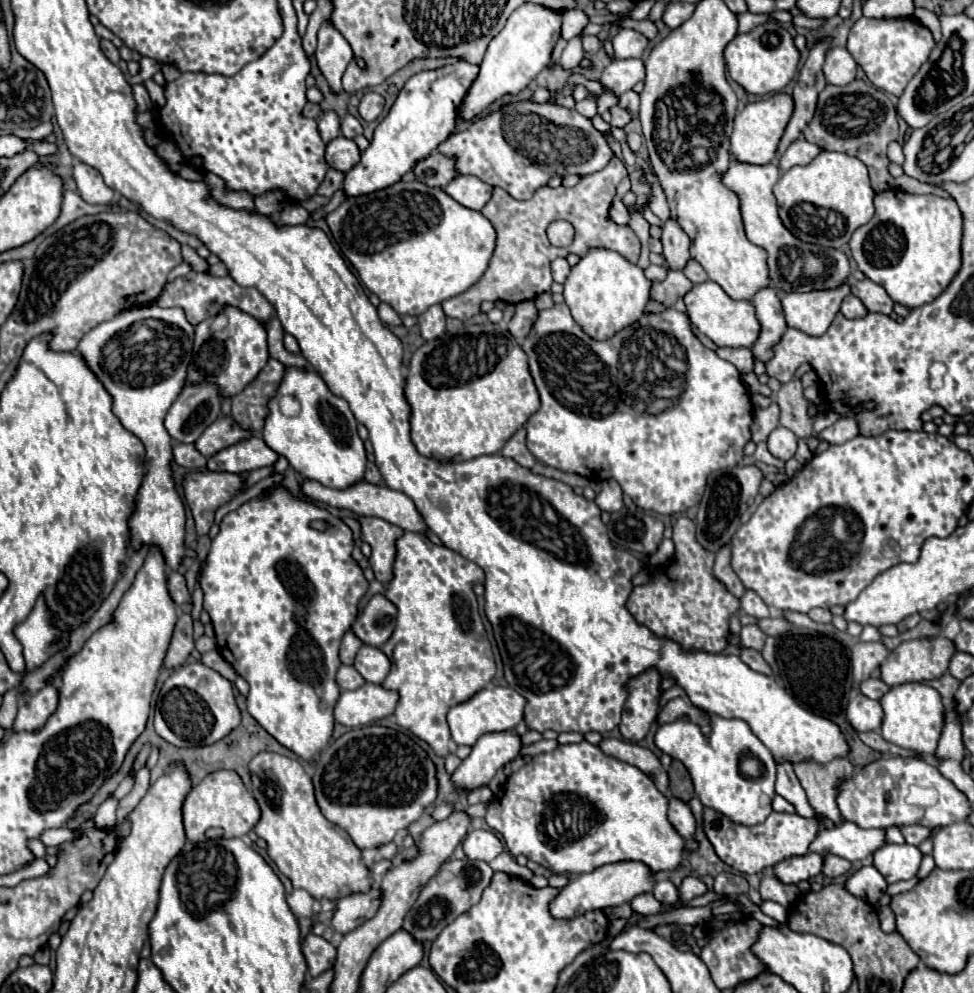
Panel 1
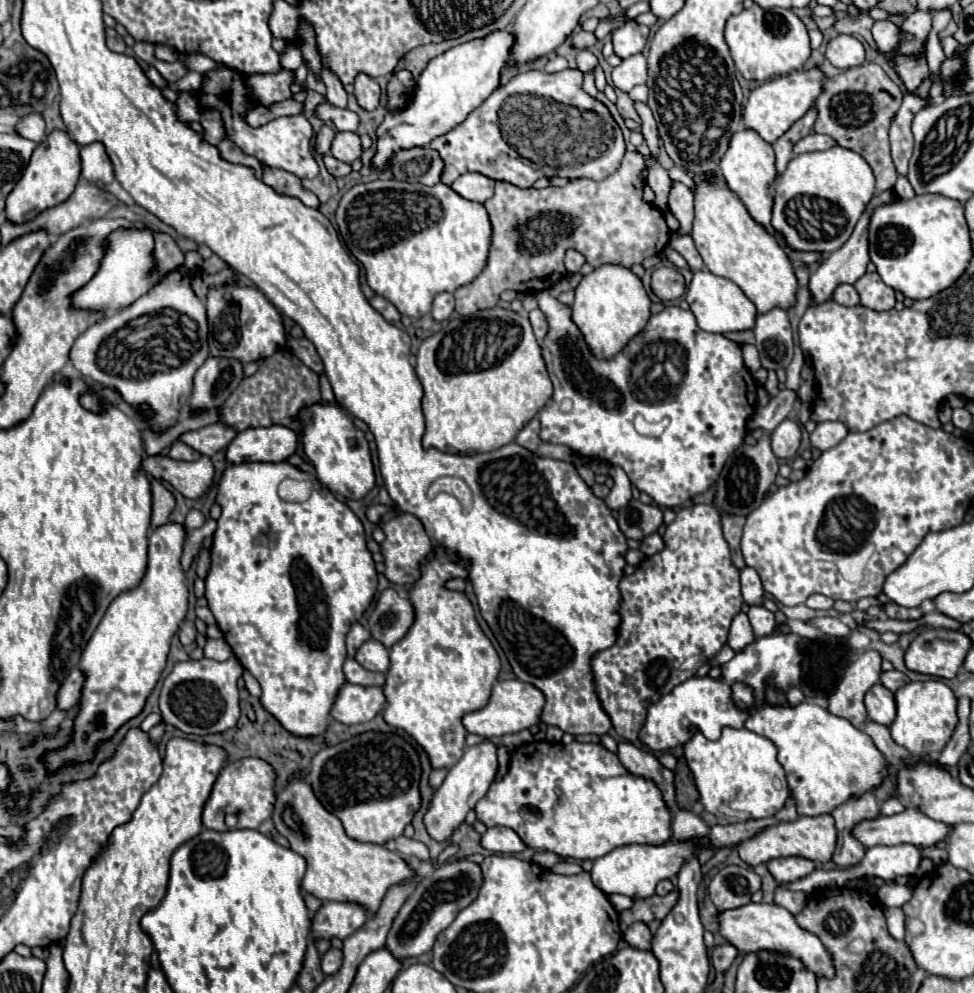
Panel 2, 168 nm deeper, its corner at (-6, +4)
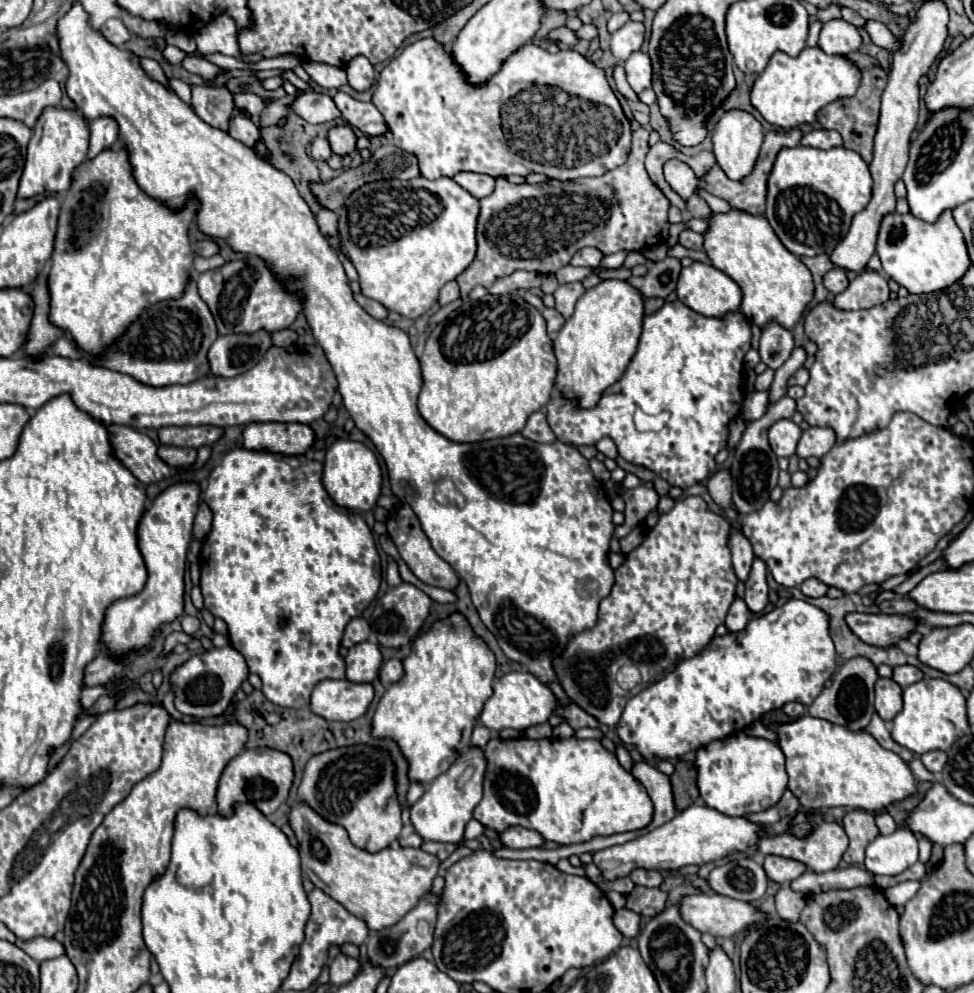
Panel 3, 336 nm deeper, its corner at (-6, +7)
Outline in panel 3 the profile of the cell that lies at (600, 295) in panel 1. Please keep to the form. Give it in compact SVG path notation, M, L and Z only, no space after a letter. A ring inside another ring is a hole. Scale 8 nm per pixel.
M603 280L599 286L587 290L575 314L565 322L555 338L555 356L559 364L555 392L565 400L577 400L579 408L593 408L603 392L615 384L631 358L643 326L643 296L623 280Z

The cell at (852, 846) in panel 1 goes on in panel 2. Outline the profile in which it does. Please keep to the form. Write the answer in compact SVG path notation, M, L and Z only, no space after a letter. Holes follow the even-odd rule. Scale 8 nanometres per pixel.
M907 807L899 815L877 815L875 819L859 821L853 827L853 837L865 845L865 849L875 845L901 845L911 843L915 847L935 845L947 839L949 827L945 823L925 817L921 811Z

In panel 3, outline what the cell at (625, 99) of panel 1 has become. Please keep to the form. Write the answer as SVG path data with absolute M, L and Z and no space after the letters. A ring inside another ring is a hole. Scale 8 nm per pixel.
M672 159L665 164L665 178L671 184L671 188L687 200L695 190L697 190L697 176L691 170L689 164L678 159Z

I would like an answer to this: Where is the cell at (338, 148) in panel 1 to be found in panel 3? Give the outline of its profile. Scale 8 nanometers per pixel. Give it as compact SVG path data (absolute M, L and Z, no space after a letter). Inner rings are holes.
M349 124L345 126L333 126L327 134L329 138L329 144L331 144L331 150L333 154L339 154L339 156L345 156L345 154L351 154L355 152L355 132Z

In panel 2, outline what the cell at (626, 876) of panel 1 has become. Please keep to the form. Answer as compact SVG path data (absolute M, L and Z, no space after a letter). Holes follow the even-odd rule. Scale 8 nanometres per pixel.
M665 843L659 847L653 845L623 845L613 849L613 853L607 853L605 857L599 857L593 863L591 879L597 889L601 889L605 895L627 895L631 899L645 899L655 895L655 885L663 879L671 879L679 873L681 865L695 853L695 847L691 843Z

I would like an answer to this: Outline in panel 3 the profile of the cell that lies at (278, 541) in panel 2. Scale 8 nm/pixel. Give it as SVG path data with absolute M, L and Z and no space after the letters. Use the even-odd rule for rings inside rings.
M241 442L233 444L229 452L223 454L221 462L211 470L209 484L205 488L203 500L205 504L213 510L213 528L203 540L201 548L201 592L205 598L205 608L211 610L213 616L221 618L229 626L229 636L231 636L231 646L237 648L243 658L247 660L249 672L257 674L263 680L263 694L267 700L271 700L277 706L307 706L311 698L311 690L319 680L325 678L343 678L345 676L345 662L339 656L339 644L343 638L343 630L347 622L355 616L361 616L361 612L373 602L379 590L381 582L381 564L379 564L379 552L375 548L373 534L369 526L365 524L363 516L337 506L331 496L327 494L321 476L323 476L323 464L317 460L309 460L305 456L299 456L299 466L293 468L287 460L283 460L283 454L273 454L267 450L247 450L243 448Z

